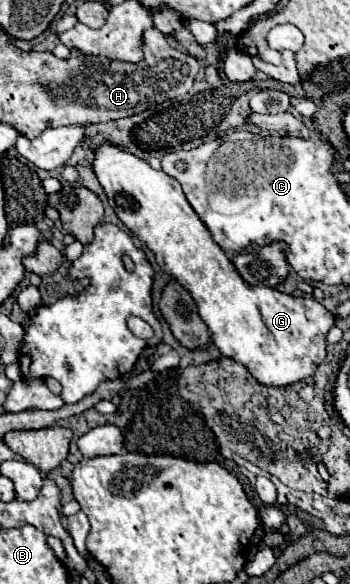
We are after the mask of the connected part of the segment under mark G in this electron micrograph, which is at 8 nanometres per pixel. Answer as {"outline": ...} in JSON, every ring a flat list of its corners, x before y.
{"outline":[[106,141,94,149,92,169,118,219,156,255,158,265,166,273,174,275,190,291,198,305,200,317,210,329,210,339,222,357,244,365,260,385,268,387,290,387,316,371,316,367,326,359,326,335,334,325,332,313,326,311,320,301,314,297,292,297,272,287,252,287,244,283,232,267,230,259,212,241,208,229,192,211,180,183,164,171,152,169,140,157]]}

